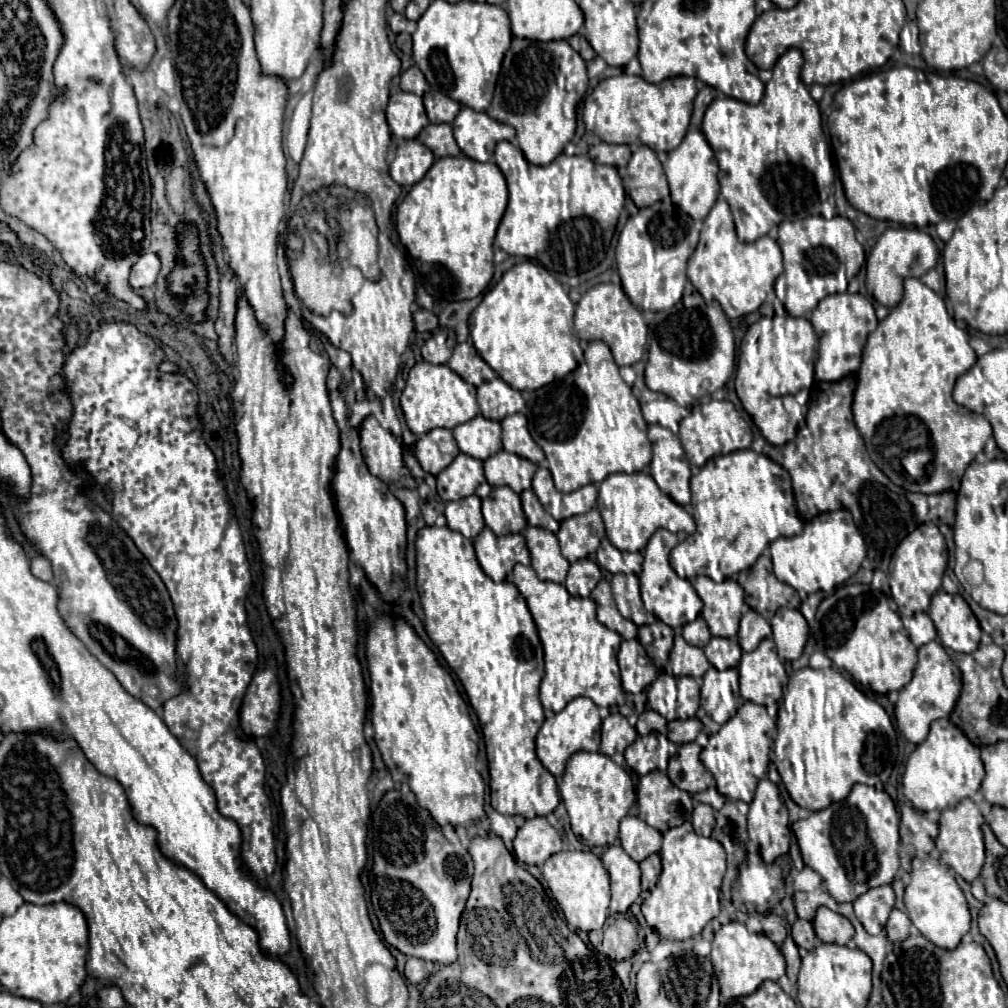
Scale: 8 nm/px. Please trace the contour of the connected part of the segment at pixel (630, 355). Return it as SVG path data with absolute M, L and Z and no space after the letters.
M598 283L582 295L574 313L574 329L580 339L604 341L610 347L618 365L634 365L642 359L646 351L648 329L642 319L642 311L634 307L622 287L614 283Z

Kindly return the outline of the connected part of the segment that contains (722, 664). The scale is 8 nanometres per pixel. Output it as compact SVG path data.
M712 637L710 643L704 647L704 653L718 671L724 671L738 665L742 649L738 647L736 637Z

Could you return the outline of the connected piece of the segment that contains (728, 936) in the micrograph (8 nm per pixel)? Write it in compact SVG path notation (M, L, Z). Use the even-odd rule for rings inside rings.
M732 921L722 925L712 941L712 965L716 979L720 983L720 993L724 997L744 997L752 995L758 985L766 979L778 981L786 971L784 955L780 953L778 945L764 933L750 933L746 925Z

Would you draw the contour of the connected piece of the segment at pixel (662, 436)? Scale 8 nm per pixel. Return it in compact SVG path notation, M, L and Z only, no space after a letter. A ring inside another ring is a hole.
M650 425L648 427L648 439L652 443L652 461L650 461L650 475L654 477L656 485L668 495L672 497L676 503L680 505L688 505L690 503L690 463L686 459L686 453L680 445L680 439L666 427L658 427L658 425Z

